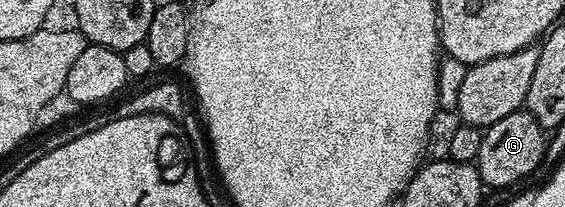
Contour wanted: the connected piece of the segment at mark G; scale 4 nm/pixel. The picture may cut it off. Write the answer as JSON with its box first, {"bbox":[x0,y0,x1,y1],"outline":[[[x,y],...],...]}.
{"bbox":[474,108,546,189],"outline":[[[527,108],[519,109],[484,130],[482,151],[478,151],[474,164],[485,186],[504,189],[541,168],[545,146],[546,130],[540,126],[538,119],[534,119],[534,115],[528,113]]]}

